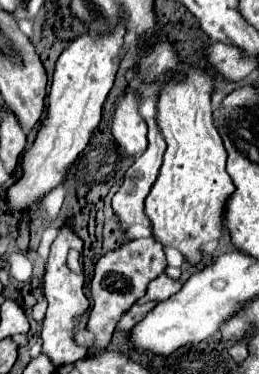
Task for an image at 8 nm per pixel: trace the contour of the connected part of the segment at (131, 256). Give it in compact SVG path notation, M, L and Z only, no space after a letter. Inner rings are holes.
M150 238L130 240L110 252L106 252L94 266L94 276L90 282L90 294L92 294L92 306L88 314L86 328L94 334L94 342L88 348L88 356L94 356L96 352L104 350L114 334L116 322L124 310L128 310L138 298L146 294L148 284L160 276L166 270L166 256L162 250L162 244Z

